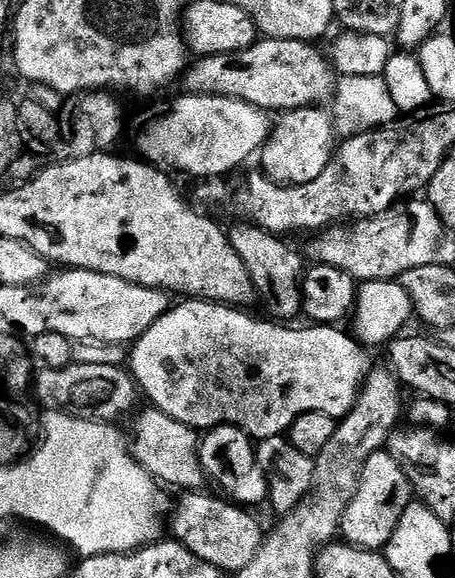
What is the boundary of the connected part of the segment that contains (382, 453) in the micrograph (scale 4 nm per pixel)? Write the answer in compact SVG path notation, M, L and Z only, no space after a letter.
M385 449L372 453L360 473L356 493L342 518L341 538L354 547L382 551L390 544L390 538L396 533L403 513L411 505L412 488L405 469Z

